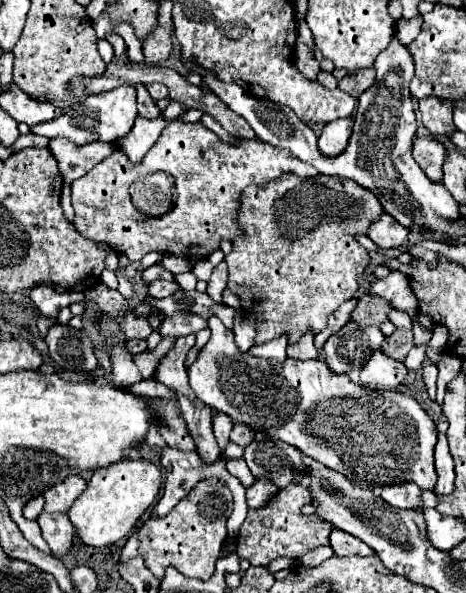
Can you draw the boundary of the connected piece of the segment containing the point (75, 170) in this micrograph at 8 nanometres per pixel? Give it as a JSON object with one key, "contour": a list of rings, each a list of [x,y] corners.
{"contour":[[[51,138],[49,150],[59,162],[59,170],[63,180],[71,184],[73,180],[85,176],[95,164],[111,154],[117,146],[105,142],[93,142],[87,146],[75,146],[75,142],[67,142],[67,138]]]}

